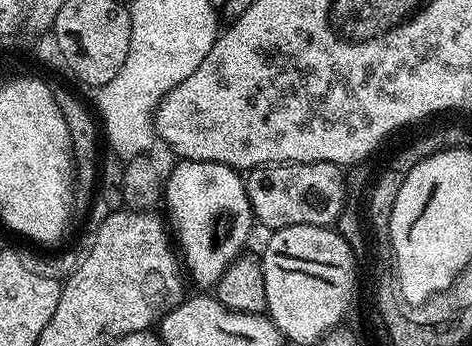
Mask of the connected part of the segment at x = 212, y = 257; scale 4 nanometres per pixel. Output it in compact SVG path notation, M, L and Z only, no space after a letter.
M186 159L178 162L169 174L163 207L169 210L167 219L175 232L184 266L191 279L193 274L194 281L201 286L198 288L212 288L229 264L246 250L249 230L255 227L244 178L234 168L222 163Z

